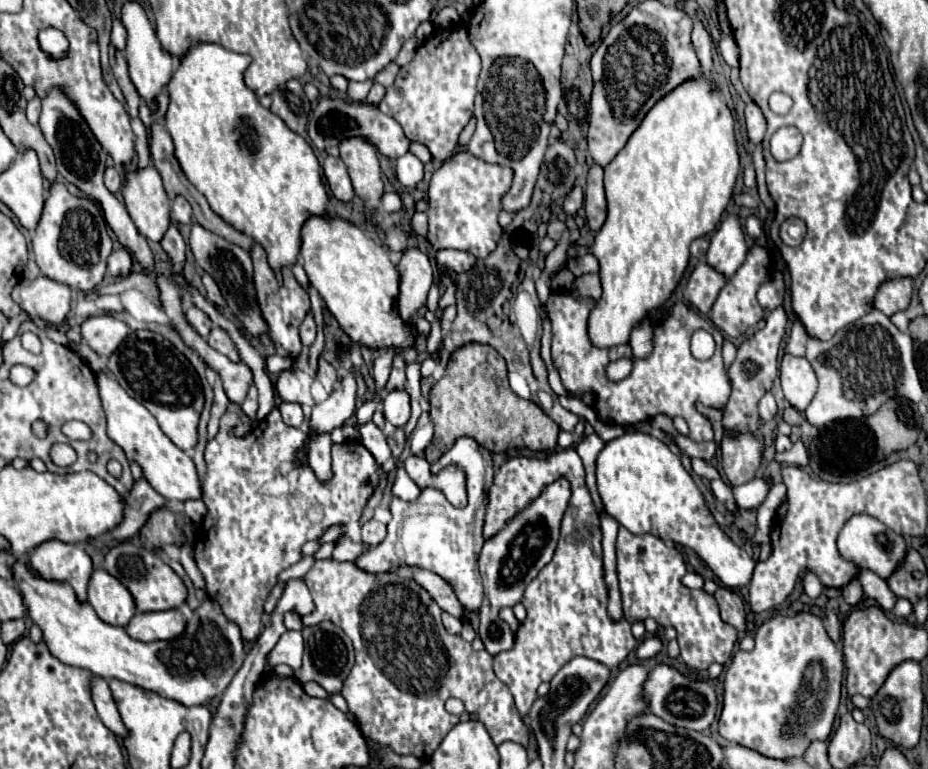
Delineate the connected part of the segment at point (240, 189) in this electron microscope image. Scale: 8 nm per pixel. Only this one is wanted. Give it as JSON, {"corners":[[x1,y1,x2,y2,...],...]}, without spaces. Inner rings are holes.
{"corners":[[203,43,199,47,191,47,181,59,179,71,167,85,171,103,165,115,165,127,175,143,175,155,183,173,187,173,187,179,207,197,207,203,223,221,249,235,267,251,269,265,281,285,281,269,297,263,305,221,315,215,331,215,329,195,321,181,321,167,311,145,291,131,281,117,265,109,257,95,243,83,243,73,249,63,251,57,223,49,221,45]]}

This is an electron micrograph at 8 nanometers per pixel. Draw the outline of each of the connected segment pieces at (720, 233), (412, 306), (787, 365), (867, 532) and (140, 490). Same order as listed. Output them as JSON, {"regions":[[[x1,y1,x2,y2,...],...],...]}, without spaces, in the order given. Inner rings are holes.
{"regions":[[[729,215,711,237,707,263,725,279,731,279,735,271,743,265,747,249,749,247,745,243,739,219,735,215]],[[407,249,397,265,401,275,401,293,399,293,399,315,409,321,415,311,425,305,429,287,433,283,433,269,429,257,419,249]],[[785,353,781,359,781,387,785,399,797,409,805,411,817,393,817,377,805,357]],[[853,515,845,523,837,545,839,545,841,555,855,561,859,569,871,569,873,573,877,573,883,579,889,579,895,573,895,569,903,563,903,559,907,555,905,539,899,533,885,527,875,517,869,517,869,515],[877,539,879,539,879,545,877,545]],[[145,477,135,481,131,493,125,497,125,507,123,507,123,521,111,531,113,539,117,541,127,541,147,521,149,513,163,507,165,499,147,483]]]}

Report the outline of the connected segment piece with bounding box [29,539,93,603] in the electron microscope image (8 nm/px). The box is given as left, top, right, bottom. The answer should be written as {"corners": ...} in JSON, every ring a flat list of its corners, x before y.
{"corners":[[47,541,31,551,31,567,37,577,69,583,81,603,87,601,87,583,93,573,91,557,77,545]]}

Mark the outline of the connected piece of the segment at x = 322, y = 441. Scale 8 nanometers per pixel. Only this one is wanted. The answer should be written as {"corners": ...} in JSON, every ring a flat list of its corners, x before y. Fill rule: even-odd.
{"corners":[[309,429,309,465,321,481,331,477,331,435,329,433,315,433]]}

